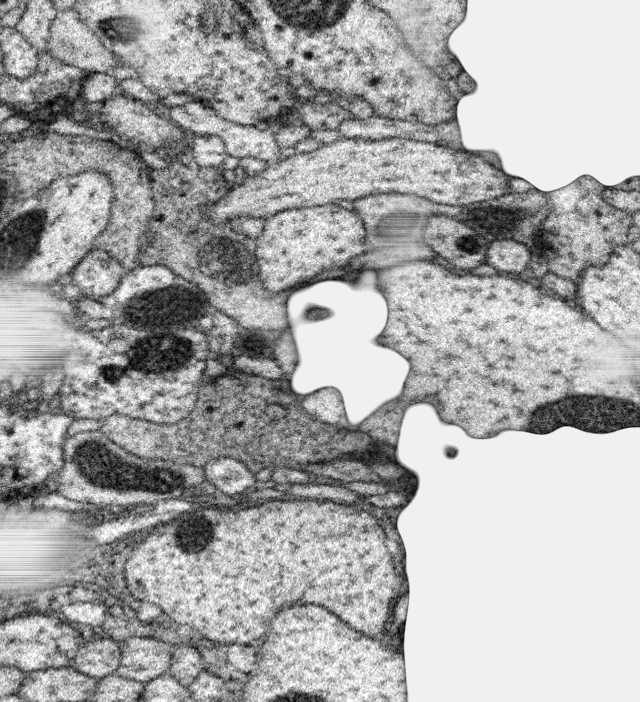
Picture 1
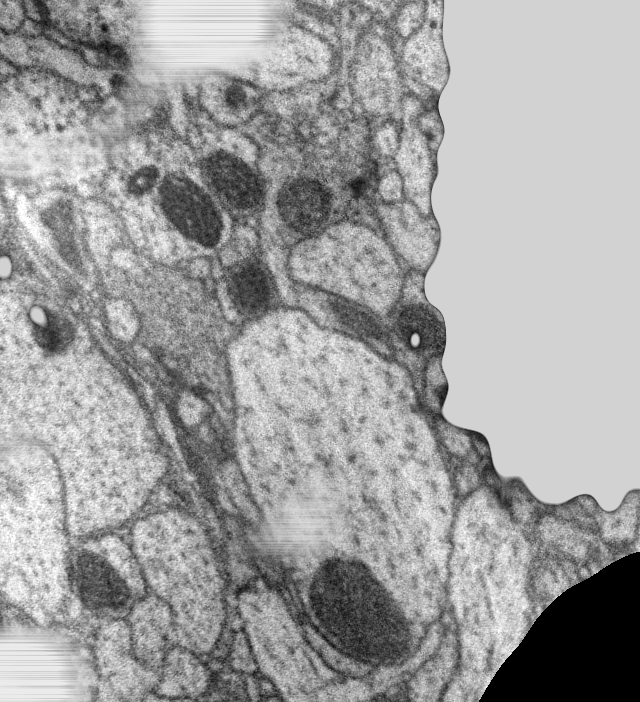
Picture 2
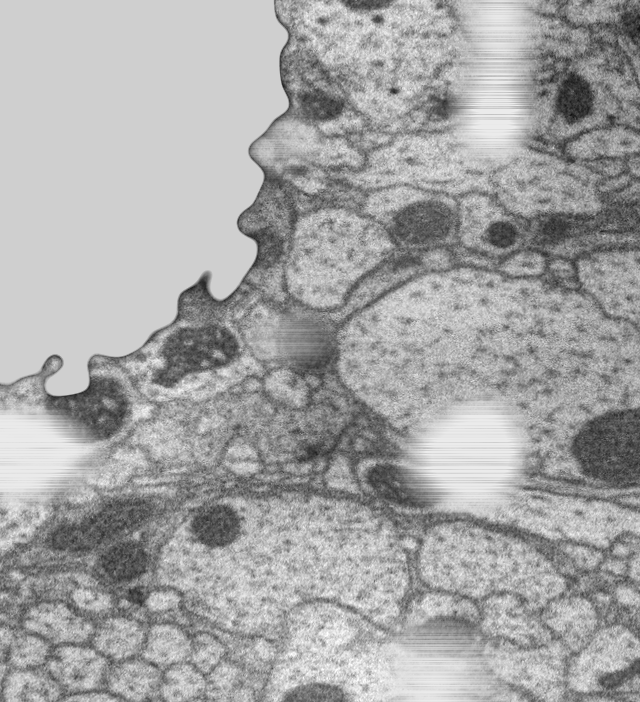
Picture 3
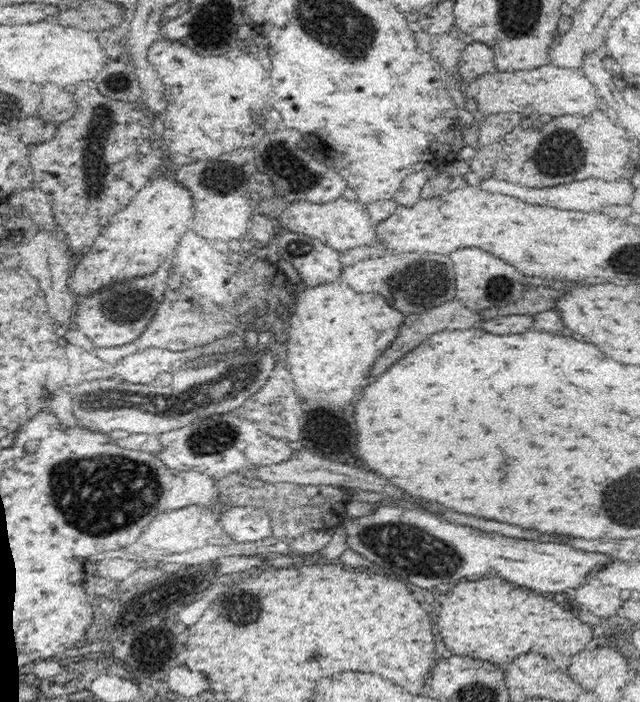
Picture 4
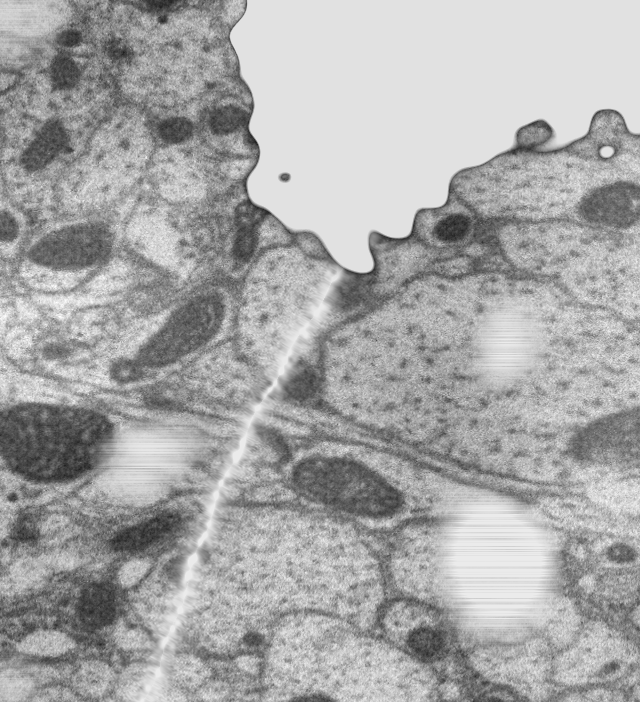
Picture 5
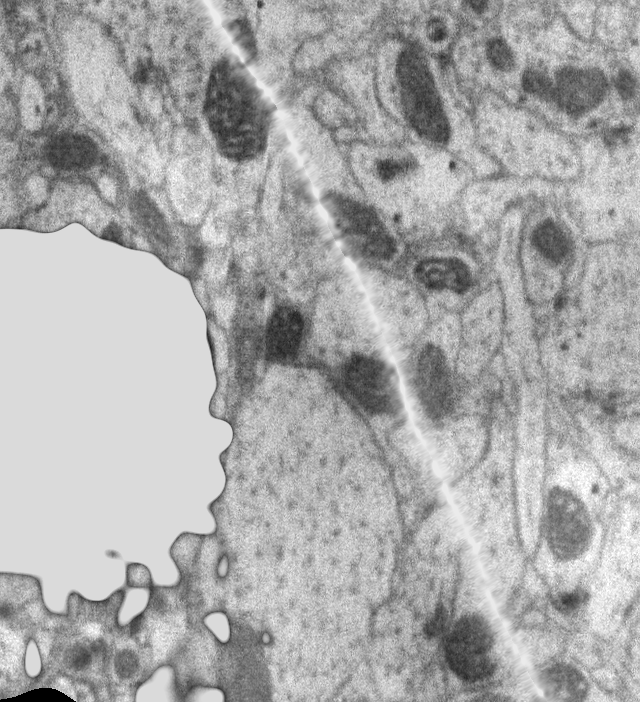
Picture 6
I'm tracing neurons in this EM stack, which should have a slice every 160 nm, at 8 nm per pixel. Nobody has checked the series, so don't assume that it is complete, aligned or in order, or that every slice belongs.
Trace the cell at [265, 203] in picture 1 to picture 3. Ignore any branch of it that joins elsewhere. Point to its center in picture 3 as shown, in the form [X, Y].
[528, 182]

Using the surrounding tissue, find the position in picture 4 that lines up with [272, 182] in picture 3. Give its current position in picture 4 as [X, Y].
[271, 255]

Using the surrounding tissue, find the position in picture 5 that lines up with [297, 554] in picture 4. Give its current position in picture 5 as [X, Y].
[252, 490]

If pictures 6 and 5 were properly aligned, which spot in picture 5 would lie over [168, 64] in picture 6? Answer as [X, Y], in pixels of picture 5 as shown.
[14, 506]

